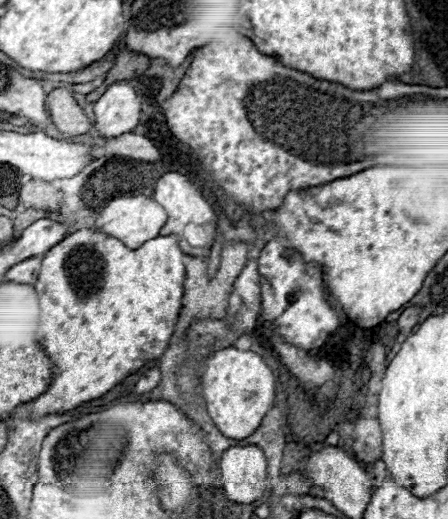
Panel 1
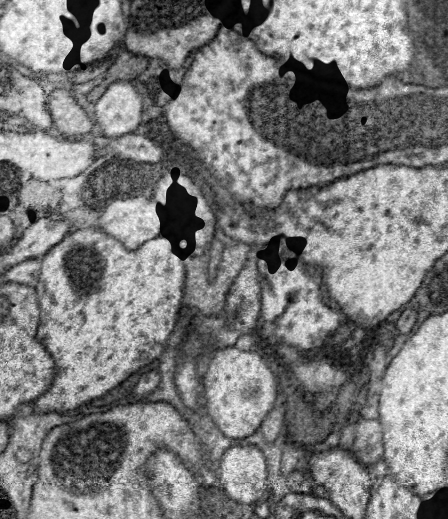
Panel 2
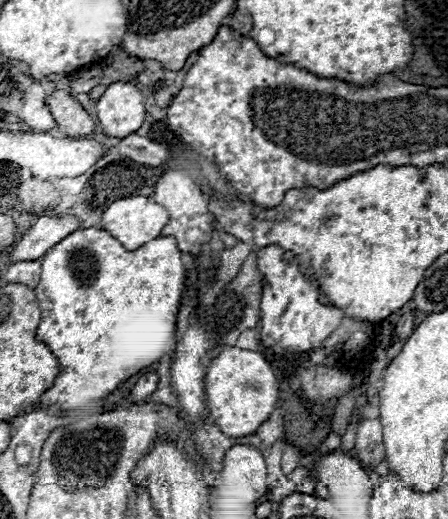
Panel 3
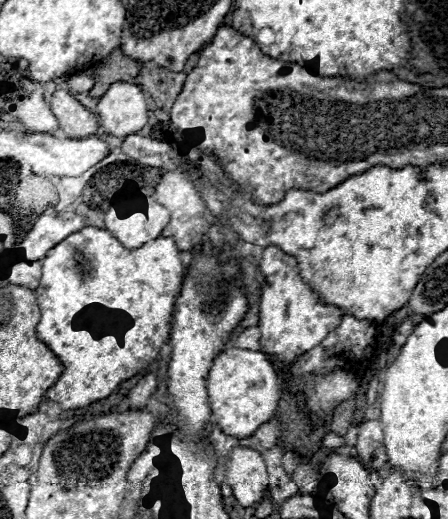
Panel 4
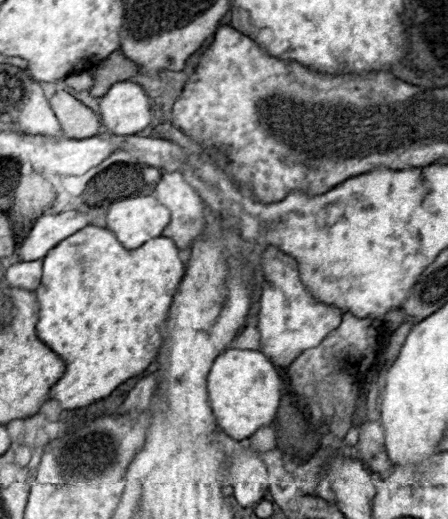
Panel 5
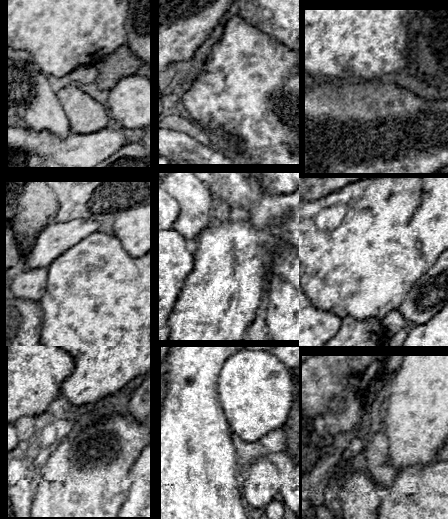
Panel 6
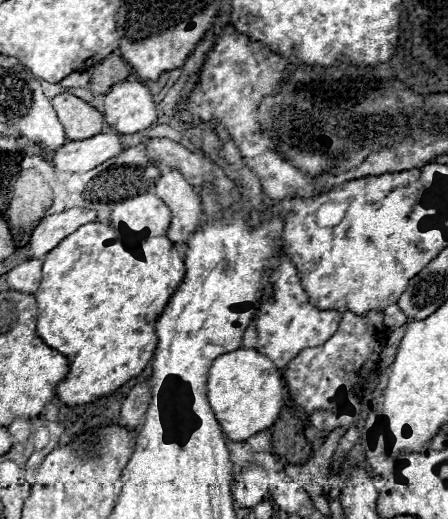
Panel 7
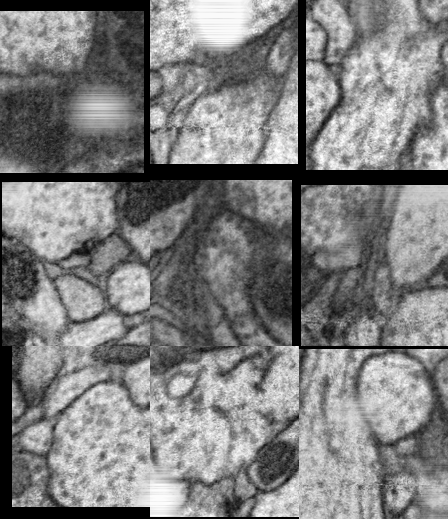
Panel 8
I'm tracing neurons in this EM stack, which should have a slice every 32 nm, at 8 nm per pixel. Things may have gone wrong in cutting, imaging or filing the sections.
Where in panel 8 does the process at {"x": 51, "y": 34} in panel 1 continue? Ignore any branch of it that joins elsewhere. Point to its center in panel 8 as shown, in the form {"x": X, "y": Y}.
{"x": 56, "y": 205}

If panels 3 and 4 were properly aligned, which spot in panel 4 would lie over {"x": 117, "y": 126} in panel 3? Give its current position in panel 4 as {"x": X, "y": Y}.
{"x": 117, "y": 126}

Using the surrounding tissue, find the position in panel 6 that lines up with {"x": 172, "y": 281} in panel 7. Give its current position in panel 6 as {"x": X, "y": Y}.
{"x": 181, "y": 274}

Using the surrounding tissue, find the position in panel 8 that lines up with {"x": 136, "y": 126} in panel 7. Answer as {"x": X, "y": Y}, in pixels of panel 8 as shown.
{"x": 138, "y": 307}

